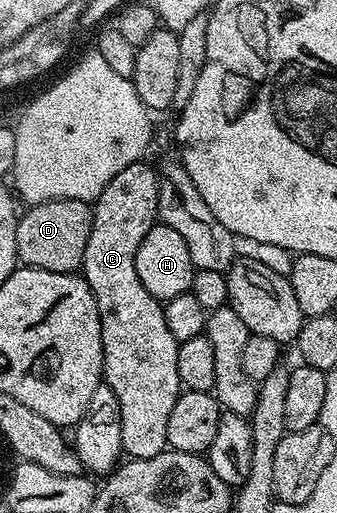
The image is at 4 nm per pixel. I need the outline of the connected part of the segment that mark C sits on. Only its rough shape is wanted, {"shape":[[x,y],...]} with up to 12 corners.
{"shape":[[142,159],[92,202],[80,272],[123,450],[167,448],[179,343],[135,271],[159,221]]}

